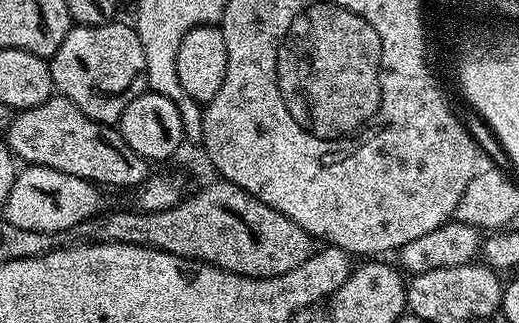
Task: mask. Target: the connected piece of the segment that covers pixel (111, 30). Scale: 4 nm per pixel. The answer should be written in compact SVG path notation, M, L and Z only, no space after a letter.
M121 20L105 22L103 26L79 26L75 25L64 36L64 44L56 48L54 57L49 59L50 78L54 82L54 90L61 97L72 100L80 112L84 112L92 120L107 124L117 124L124 108L136 100L147 89L146 85L146 57L144 48L138 39L138 33L133 25L126 26Z

